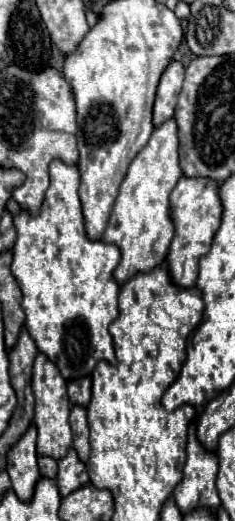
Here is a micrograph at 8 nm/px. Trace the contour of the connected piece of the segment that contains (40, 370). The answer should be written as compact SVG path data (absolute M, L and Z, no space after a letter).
M39 353L35 357L33 363L33 393L35 393L35 425L37 425L37 453L39 455L49 455L53 459L61 459L67 449L71 447L71 427L69 427L69 411L71 411L71 401L67 397L67 383L61 377L61 373L57 373L57 365L53 365L53 361L49 361L49 357L45 357L43 353Z

